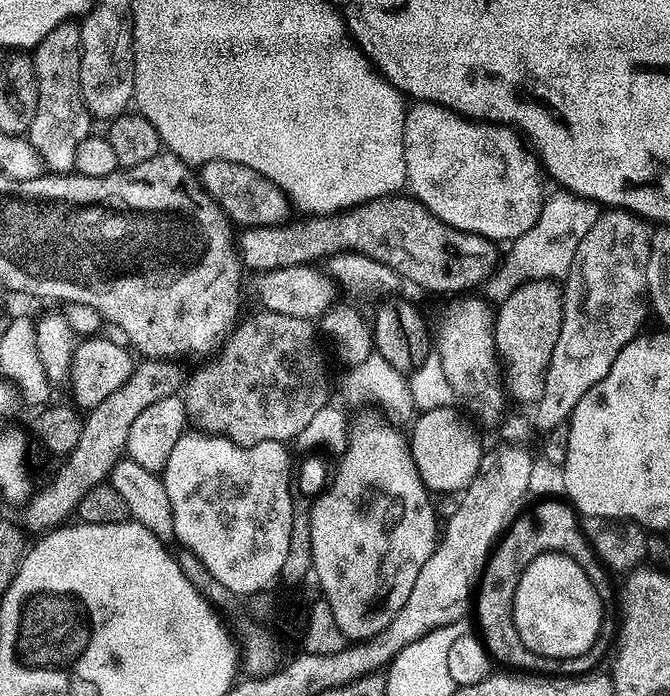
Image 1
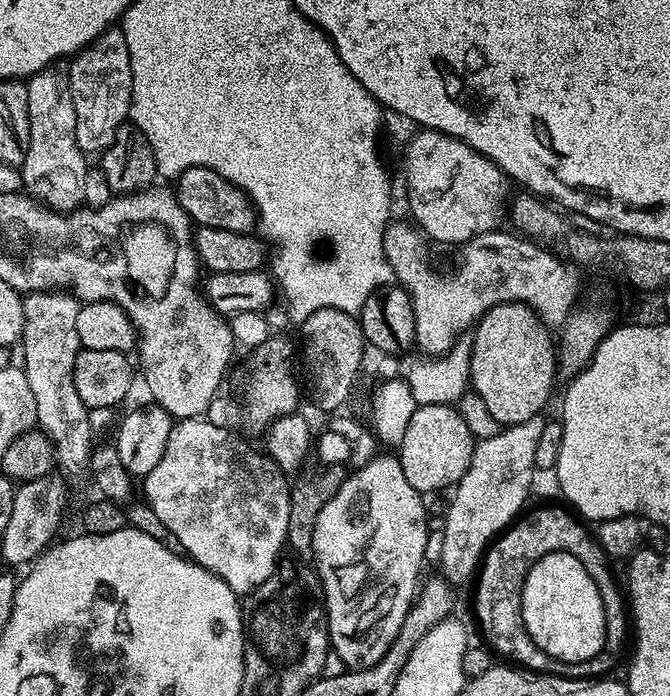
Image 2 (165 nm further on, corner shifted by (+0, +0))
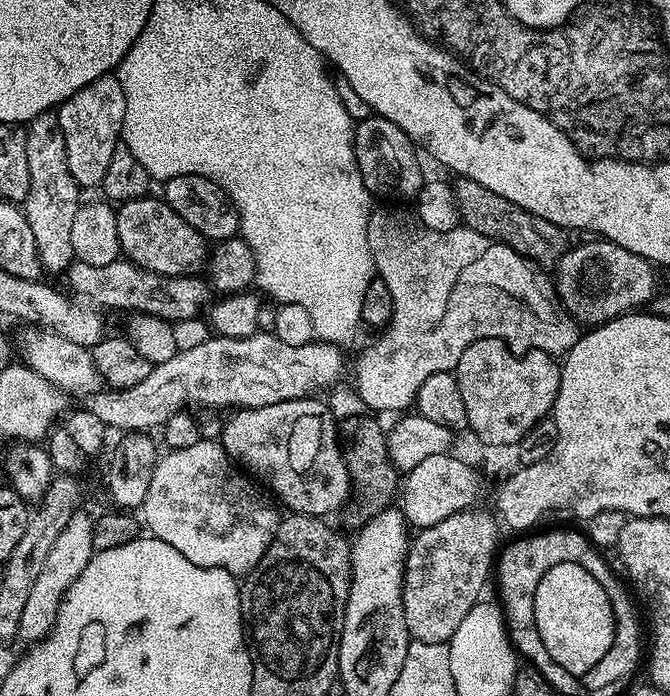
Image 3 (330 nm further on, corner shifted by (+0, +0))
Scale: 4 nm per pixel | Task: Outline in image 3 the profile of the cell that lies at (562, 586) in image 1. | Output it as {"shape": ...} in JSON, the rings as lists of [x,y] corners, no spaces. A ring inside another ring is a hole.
{"shape":[[[562,562],[546,570],[546,574],[542,574],[542,582],[538,582],[538,590],[534,594],[534,622],[542,642],[550,650],[550,657],[554,658],[563,669],[579,678],[593,671],[602,659],[602,654],[610,650],[610,642],[614,642],[615,621],[606,590],[598,582],[598,578],[582,570],[582,566]]]}

